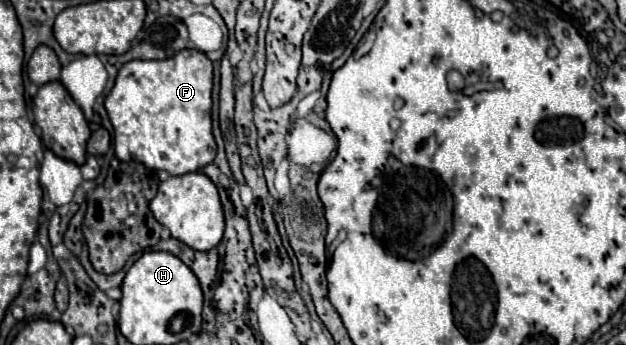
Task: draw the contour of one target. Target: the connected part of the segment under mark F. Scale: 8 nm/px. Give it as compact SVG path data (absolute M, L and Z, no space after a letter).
M183 49L161 61L129 61L105 97L113 125L113 149L119 161L141 161L149 169L167 169L171 175L199 171L215 159L211 133L213 65L205 53Z

